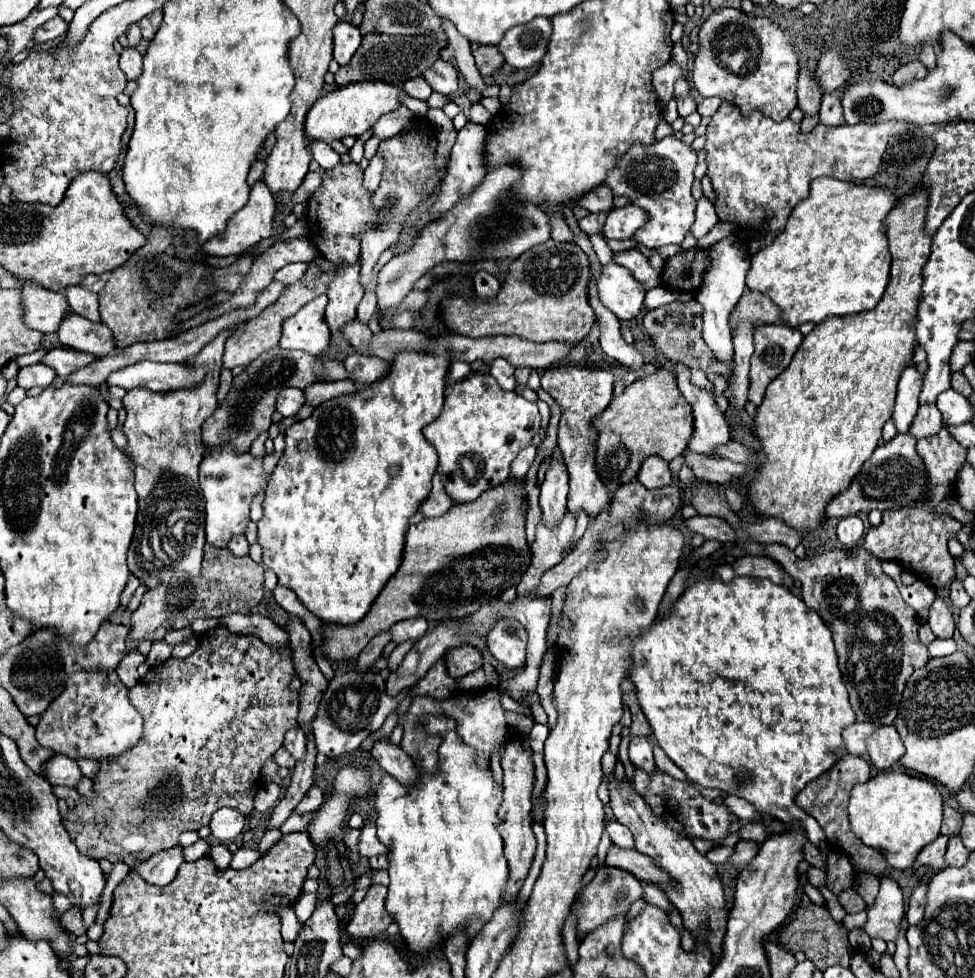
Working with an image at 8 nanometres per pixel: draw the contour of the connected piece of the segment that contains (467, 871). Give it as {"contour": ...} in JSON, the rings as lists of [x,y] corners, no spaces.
{"contour":[[[444,714],[440,716],[424,716],[420,720],[420,728],[430,736],[440,736],[442,742],[438,746],[438,766],[434,772],[424,772],[418,768],[418,780],[414,786],[404,786],[390,774],[384,774],[374,796],[376,808],[376,826],[378,840],[388,846],[388,898],[386,910],[392,914],[394,922],[400,926],[400,934],[406,940],[412,952],[424,954],[430,952],[438,942],[438,928],[442,928],[442,936],[448,938],[456,926],[466,924],[466,932],[474,938],[482,926],[492,918],[496,906],[500,904],[504,884],[508,880],[508,866],[502,854],[502,836],[500,836],[500,800],[504,794],[502,784],[498,784],[492,776],[492,768],[482,768],[476,762],[476,750],[472,750],[464,740],[456,734],[456,722]]]}

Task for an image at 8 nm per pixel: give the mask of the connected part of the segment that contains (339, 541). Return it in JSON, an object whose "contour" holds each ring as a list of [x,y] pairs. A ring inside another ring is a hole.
{"contour":[[[400,350],[396,358],[390,362],[388,374],[364,386],[356,394],[350,396],[340,396],[332,398],[300,422],[294,422],[286,432],[286,448],[282,458],[278,460],[274,472],[270,474],[268,480],[268,490],[266,490],[266,500],[264,500],[264,516],[258,520],[258,544],[262,546],[262,560],[264,564],[278,576],[278,584],[288,586],[296,592],[300,602],[314,612],[324,624],[356,624],[358,620],[364,618],[364,614],[370,610],[374,598],[380,594],[388,578],[398,570],[400,560],[402,560],[402,548],[404,548],[404,534],[408,530],[408,518],[416,512],[418,504],[426,498],[430,492],[430,480],[436,472],[438,466],[438,454],[430,442],[426,442],[422,428],[430,424],[442,410],[444,404],[444,388],[446,388],[446,372],[450,366],[450,358],[444,356],[430,356],[428,352],[410,352],[410,350]]]}

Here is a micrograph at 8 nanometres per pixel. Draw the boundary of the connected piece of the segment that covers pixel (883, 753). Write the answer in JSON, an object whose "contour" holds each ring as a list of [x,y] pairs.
{"contour":[[[878,726],[868,736],[868,754],[876,770],[888,770],[904,752],[906,748],[894,726]]]}

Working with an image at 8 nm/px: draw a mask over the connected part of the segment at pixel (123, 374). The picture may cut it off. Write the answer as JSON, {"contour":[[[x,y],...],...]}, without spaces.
{"contour":[[[136,362],[132,366],[112,372],[106,380],[108,386],[122,386],[126,390],[146,386],[150,390],[178,390],[196,386],[202,382],[206,370],[190,368],[184,364],[162,364],[162,362]]]}

